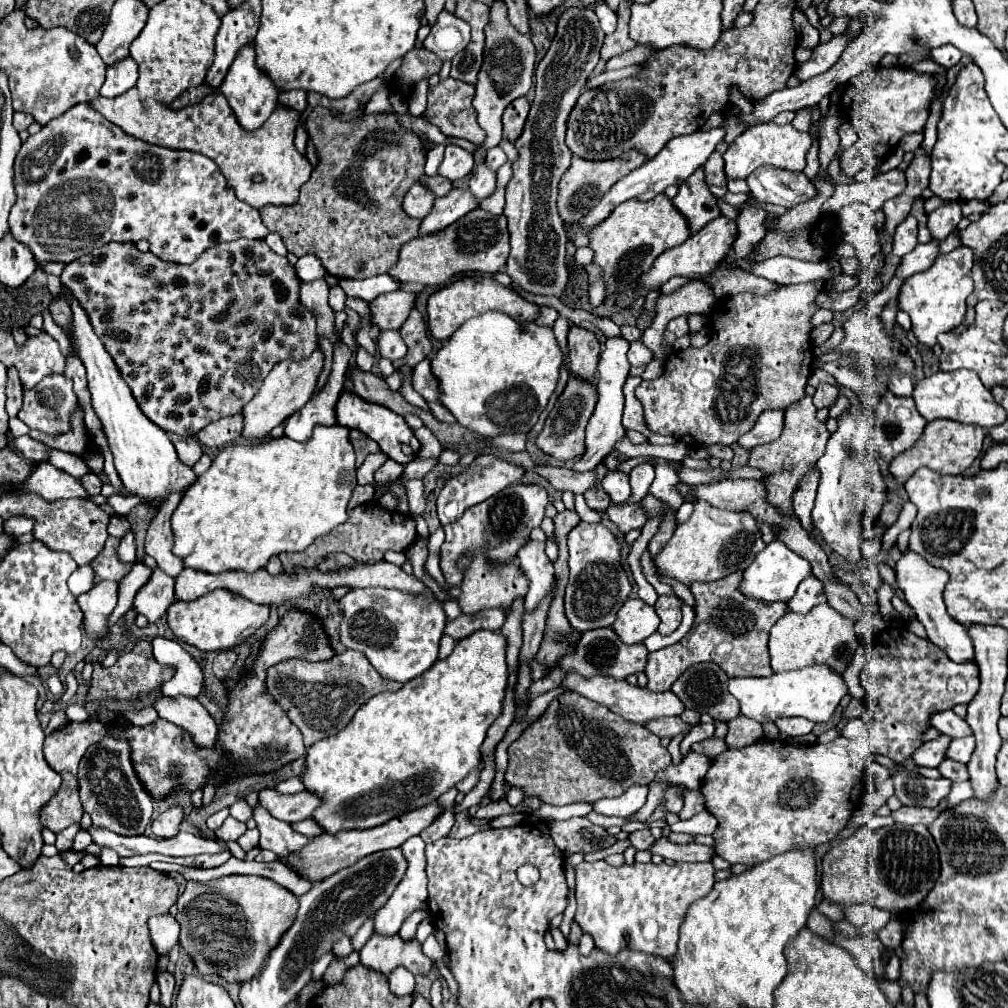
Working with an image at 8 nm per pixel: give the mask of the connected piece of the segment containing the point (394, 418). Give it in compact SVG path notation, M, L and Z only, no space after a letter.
M344 390L340 394L338 404L336 404L336 424L346 426L346 428L362 430L364 434L368 434L372 440L378 442L382 452L386 452L392 460L396 460L400 464L408 464L410 460L414 460L416 452L420 450L420 442L416 440L414 432L408 428L408 424L404 422L404 418L400 414L390 412L386 406L360 400L360 396L356 392Z

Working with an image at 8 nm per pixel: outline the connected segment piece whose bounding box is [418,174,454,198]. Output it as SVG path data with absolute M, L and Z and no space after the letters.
M420 176L420 180L418 182L422 182L422 184L426 184L426 188L430 188L434 194L436 194L436 198L440 198L440 196L444 196L446 192L450 192L450 188L454 188L454 184L450 182L450 180L442 180L442 176Z

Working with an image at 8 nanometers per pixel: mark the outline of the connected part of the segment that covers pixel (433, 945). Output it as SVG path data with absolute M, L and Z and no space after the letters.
M433 933L422 943L422 951L434 962L443 959L448 964L446 948L438 943Z

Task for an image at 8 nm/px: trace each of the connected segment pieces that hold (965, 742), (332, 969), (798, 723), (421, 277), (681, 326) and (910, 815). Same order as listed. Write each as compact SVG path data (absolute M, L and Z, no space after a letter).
M964 736L964 738L956 738L950 742L950 748L946 750L946 756L958 762L968 762L972 752L974 752L974 738L972 736Z
M352 952L348 958L336 958L330 966L328 966L328 970L324 972L324 976L322 976L322 980L330 986L330 984L336 984L336 982L340 982L340 978L342 978L342 974L344 974L344 970L346 968L350 968L350 966L354 966L358 962L358 958L356 958L356 952Z
M778 718L774 722L778 726L778 730L786 736L804 736L804 734L810 734L812 728L814 728L814 722L806 720L806 718Z
M476 208L462 216L458 222L450 224L446 230L430 234L426 238L414 238L406 242L400 250L398 264L388 272L402 284L446 284L454 274L460 272L486 272L494 274L504 268L510 254L510 236L506 216L490 214L488 210Z
M678 316L678 318L670 320L670 324L668 324L666 332L664 332L666 344L672 344L676 338L680 338L680 336L684 336L688 332L690 332L690 328L688 328L688 322L686 322L686 316Z
M942 800L936 808L918 808L918 806L902 806L900 810L892 812L892 818L898 824L906 824L906 826L914 826L914 824L924 824L928 826L930 822L934 822L938 818L938 814L948 806L946 800Z

